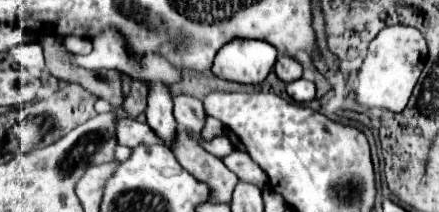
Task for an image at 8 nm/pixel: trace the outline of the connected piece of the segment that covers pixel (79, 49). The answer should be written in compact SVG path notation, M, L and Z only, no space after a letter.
M76 35L64 37L64 47L74 55L88 55L92 51L90 39L88 37L76 37Z

